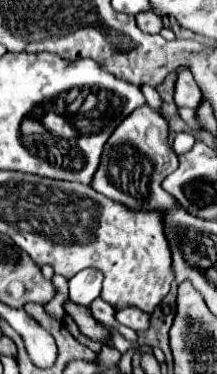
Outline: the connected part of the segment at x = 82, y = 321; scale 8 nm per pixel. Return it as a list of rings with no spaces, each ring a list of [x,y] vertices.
[[[66,301],[64,307],[66,307],[66,313],[76,321],[78,329],[80,329],[84,335],[88,335],[88,337],[94,339],[94,341],[108,343],[108,331],[92,317],[92,313],[90,313],[88,307],[74,305],[72,301]]]

